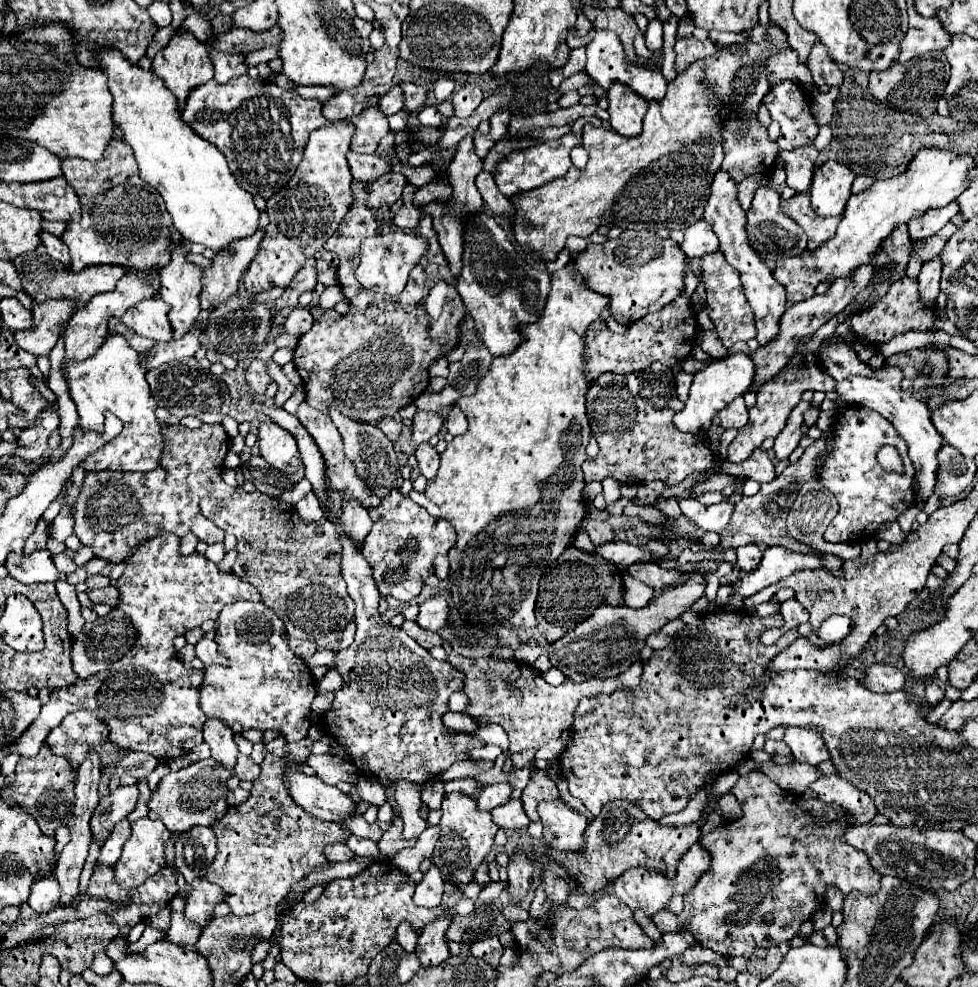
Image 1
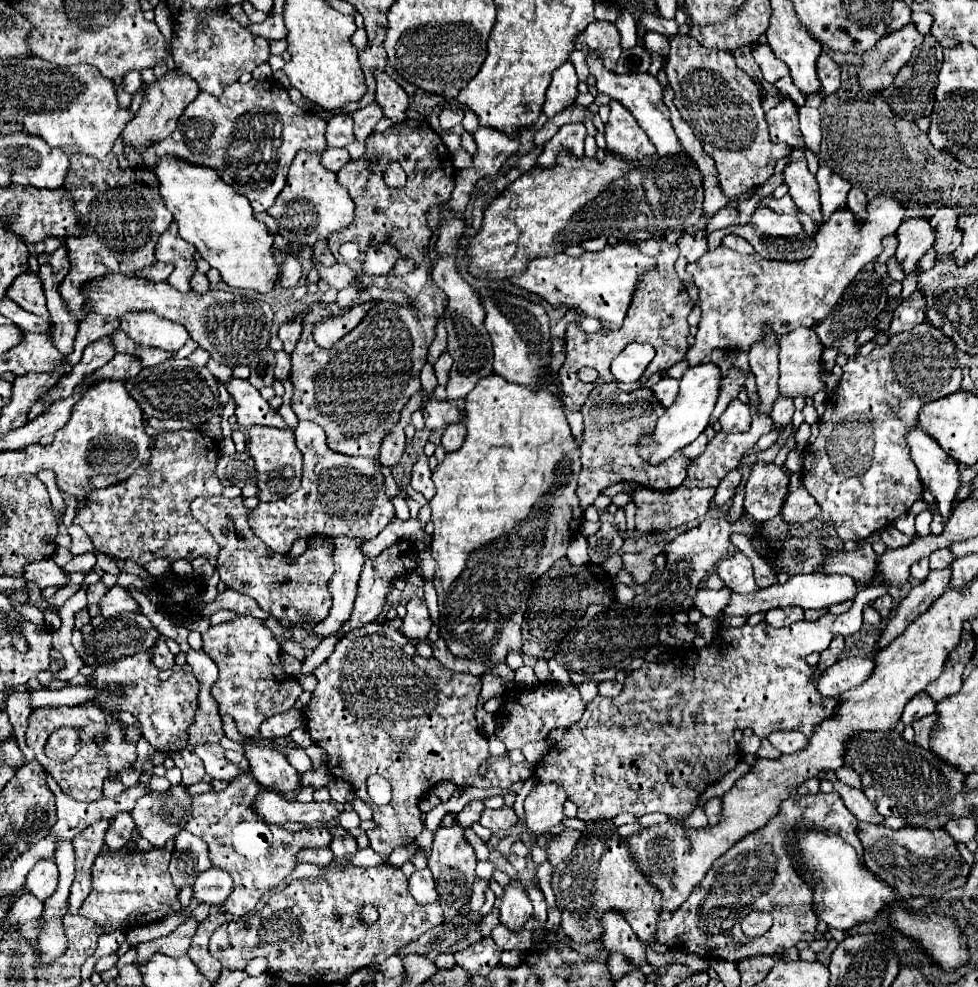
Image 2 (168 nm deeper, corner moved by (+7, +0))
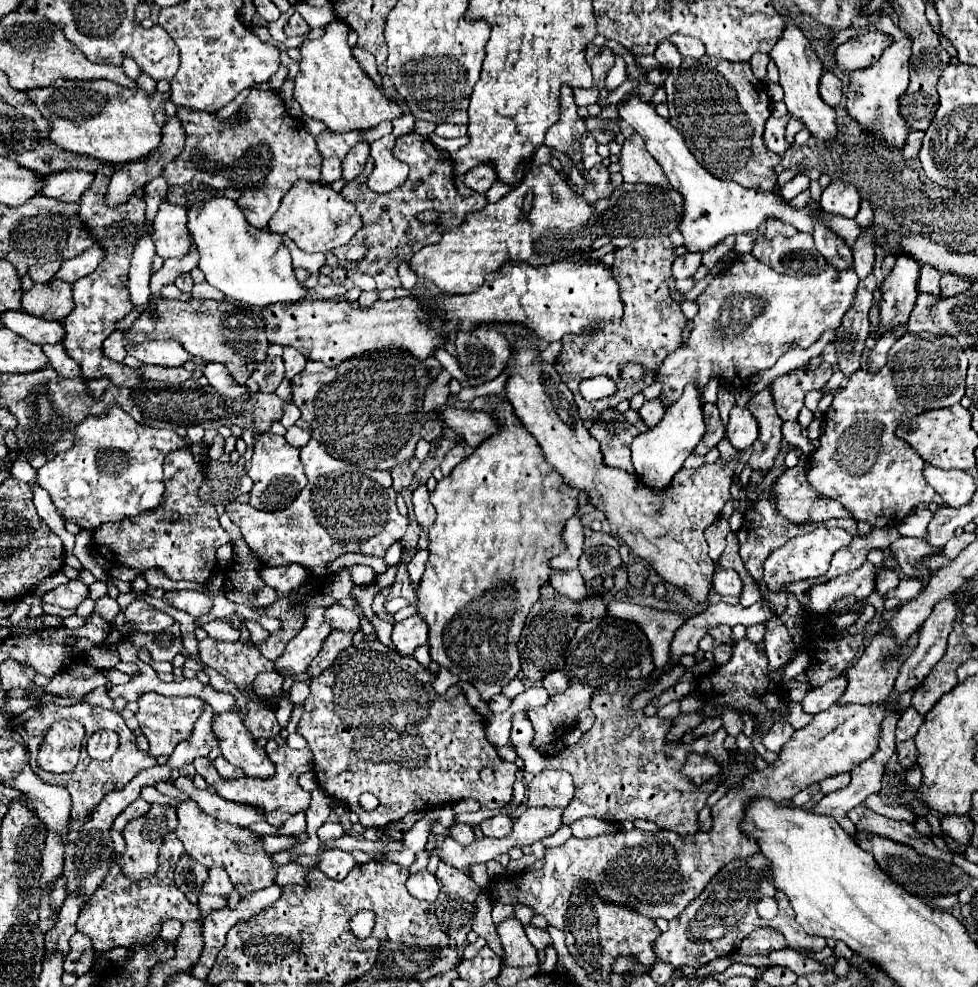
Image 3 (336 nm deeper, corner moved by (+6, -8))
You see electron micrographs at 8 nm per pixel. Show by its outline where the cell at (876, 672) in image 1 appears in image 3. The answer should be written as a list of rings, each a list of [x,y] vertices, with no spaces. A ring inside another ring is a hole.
[[[840,674],[832,680],[828,680],[826,684],[812,688],[806,698],[802,700],[802,708],[808,714],[818,714],[820,710],[828,710],[828,706],[832,706],[832,702],[838,702],[838,698],[844,694],[848,686],[848,678],[846,674]]]

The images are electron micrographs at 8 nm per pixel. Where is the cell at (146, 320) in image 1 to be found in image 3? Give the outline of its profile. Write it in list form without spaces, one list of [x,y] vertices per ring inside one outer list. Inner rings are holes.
[[[150,340],[150,342],[138,342],[128,346],[128,354],[138,358],[146,364],[156,366],[182,366],[186,360],[192,358],[180,342],[176,340]]]

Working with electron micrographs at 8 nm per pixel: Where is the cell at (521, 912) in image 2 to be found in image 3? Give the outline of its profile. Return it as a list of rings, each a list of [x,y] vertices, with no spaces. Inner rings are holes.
[[[508,918],[498,924],[498,934],[504,946],[504,964],[506,966],[528,966],[538,964],[536,948],[524,934],[524,928],[518,918]]]

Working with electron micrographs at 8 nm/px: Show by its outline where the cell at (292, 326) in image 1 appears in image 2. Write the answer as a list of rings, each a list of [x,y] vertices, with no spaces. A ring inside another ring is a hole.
[[[285,322],[285,324],[281,324],[281,328],[279,328],[279,338],[283,340],[283,350],[287,352],[287,354],[291,354],[293,352],[293,348],[295,348],[295,344],[297,344],[297,340],[299,340],[299,336],[301,336],[301,324],[299,322]]]

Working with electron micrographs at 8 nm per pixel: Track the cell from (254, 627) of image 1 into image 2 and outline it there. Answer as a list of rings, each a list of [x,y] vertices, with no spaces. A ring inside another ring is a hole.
[[[239,616],[233,622],[223,622],[217,626],[211,626],[205,634],[203,634],[203,652],[217,664],[219,668],[219,680],[213,684],[213,698],[219,704],[219,714],[229,714],[233,716],[233,720],[237,722],[237,730],[247,736],[247,738],[257,738],[259,736],[259,726],[263,720],[267,720],[269,716],[281,714],[291,710],[291,706],[295,704],[297,696],[303,692],[303,688],[299,686],[297,680],[289,678],[279,662],[281,656],[281,646],[277,644],[273,632],[257,618],[253,616]]]

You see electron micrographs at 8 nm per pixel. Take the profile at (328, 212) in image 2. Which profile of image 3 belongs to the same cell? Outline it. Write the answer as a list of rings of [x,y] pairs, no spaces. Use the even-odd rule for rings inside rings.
[[[298,180],[282,198],[282,204],[272,216],[268,228],[272,232],[290,236],[294,244],[304,252],[326,252],[348,244],[352,236],[362,228],[362,220],[356,208],[338,192],[334,192],[330,184]]]

